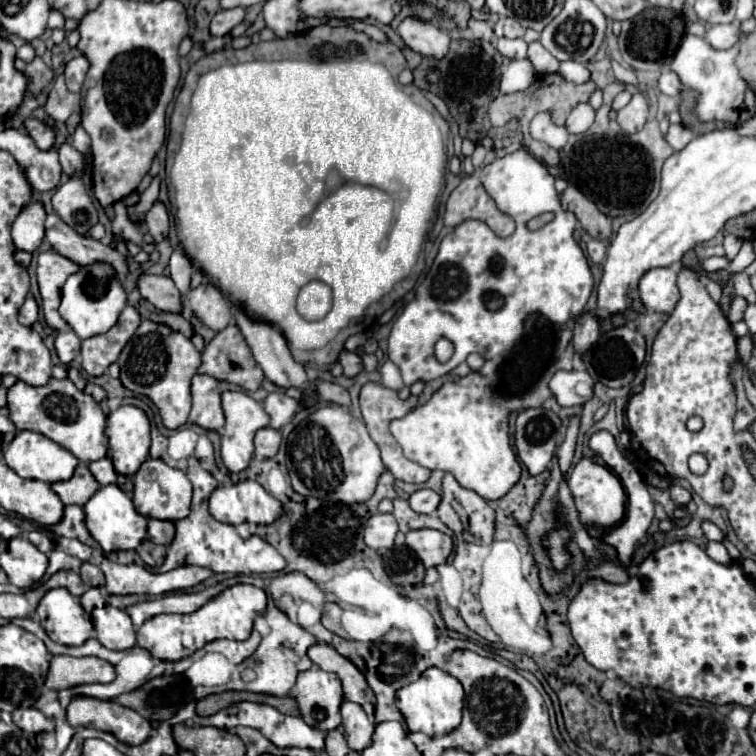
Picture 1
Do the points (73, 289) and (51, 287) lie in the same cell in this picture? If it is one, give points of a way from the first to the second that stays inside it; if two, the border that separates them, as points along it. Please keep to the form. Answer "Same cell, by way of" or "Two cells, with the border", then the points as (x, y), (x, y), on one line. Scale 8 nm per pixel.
Two cells, with the border (68, 328), (67, 322), (59, 313), (61, 295), (63, 285), (66, 283), (69, 275), (76, 273), (80, 266)

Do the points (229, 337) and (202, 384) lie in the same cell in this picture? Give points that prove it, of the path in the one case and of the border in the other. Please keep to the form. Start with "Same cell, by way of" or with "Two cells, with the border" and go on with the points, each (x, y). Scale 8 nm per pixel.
Two cells, with the border (198, 374), (210, 375), (211, 377), (218, 379), (218, 382)

